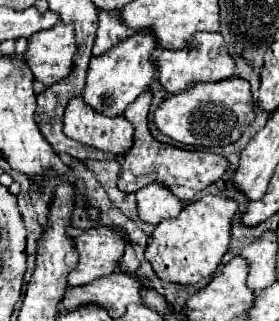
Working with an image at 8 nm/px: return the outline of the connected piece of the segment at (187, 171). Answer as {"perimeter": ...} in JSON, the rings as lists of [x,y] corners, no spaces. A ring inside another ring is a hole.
{"perimeter":[[[145,90],[125,112],[123,116],[135,126],[135,142],[131,150],[125,154],[123,164],[121,164],[121,176],[117,186],[123,192],[137,192],[141,186],[147,186],[155,180],[163,182],[167,188],[171,188],[181,200],[193,200],[201,190],[207,186],[215,184],[227,170],[229,170],[229,160],[221,154],[209,152],[209,150],[183,150],[173,144],[163,144],[151,136],[149,130],[149,108],[151,108],[153,92]]]}

